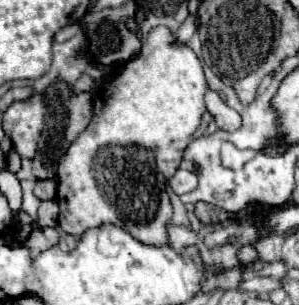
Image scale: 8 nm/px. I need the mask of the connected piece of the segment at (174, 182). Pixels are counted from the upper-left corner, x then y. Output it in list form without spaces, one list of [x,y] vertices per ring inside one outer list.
[[[177,170],[175,176],[169,180],[169,186],[181,196],[185,192],[191,192],[197,188],[197,174],[189,170]]]

